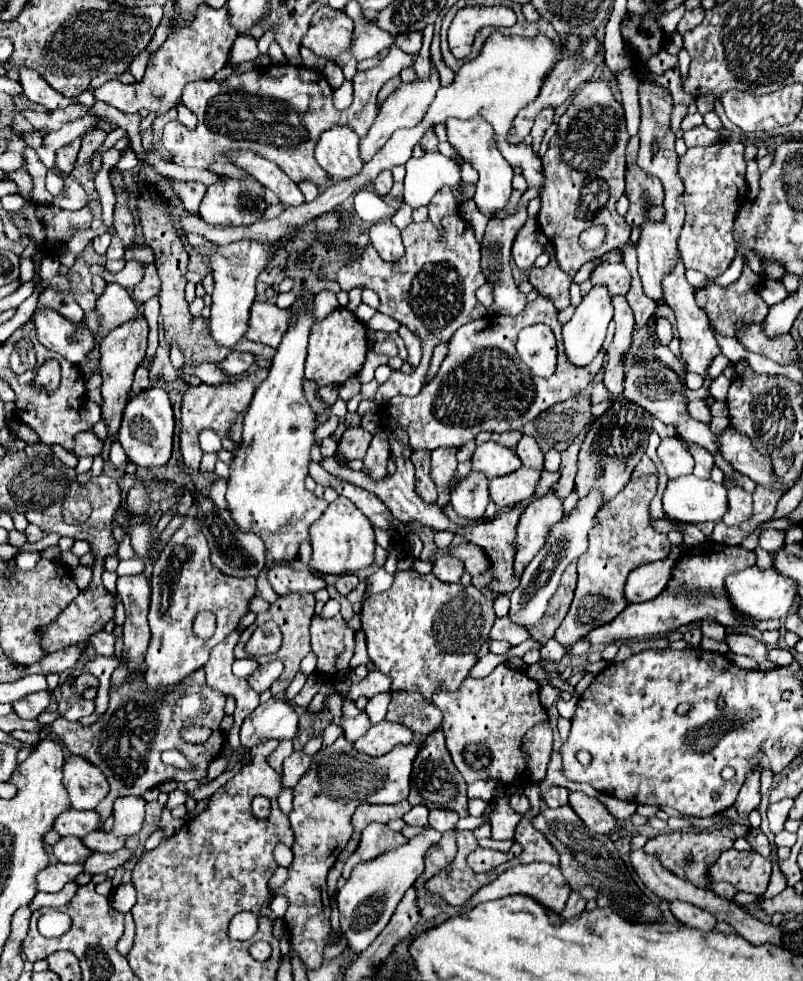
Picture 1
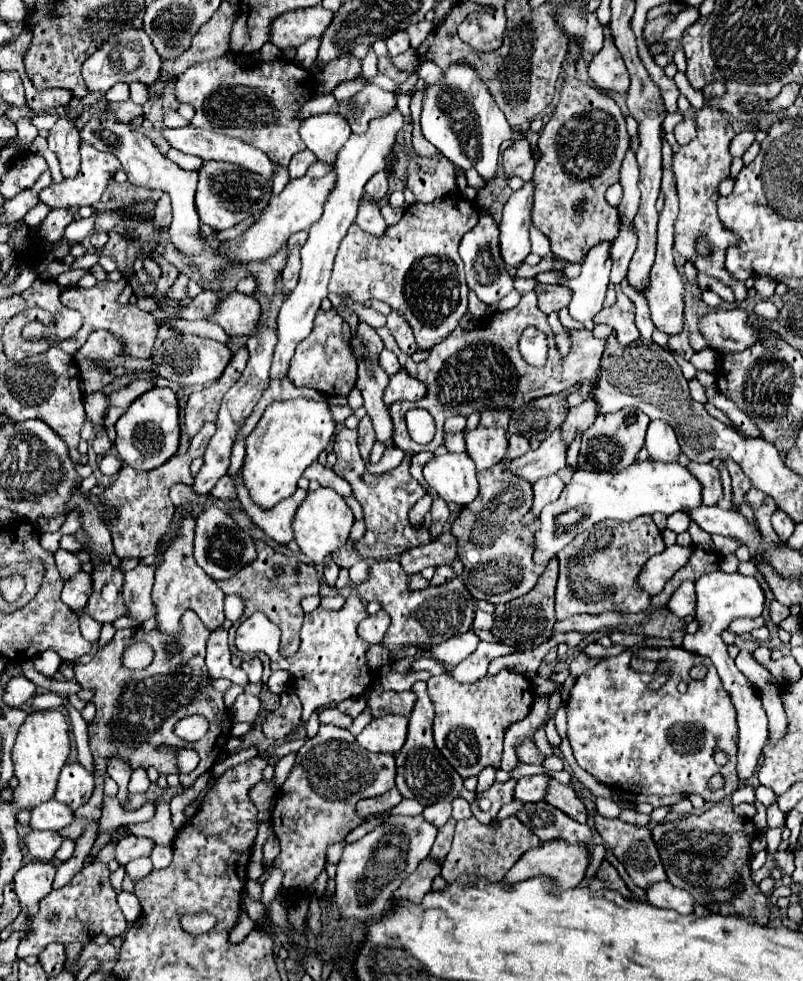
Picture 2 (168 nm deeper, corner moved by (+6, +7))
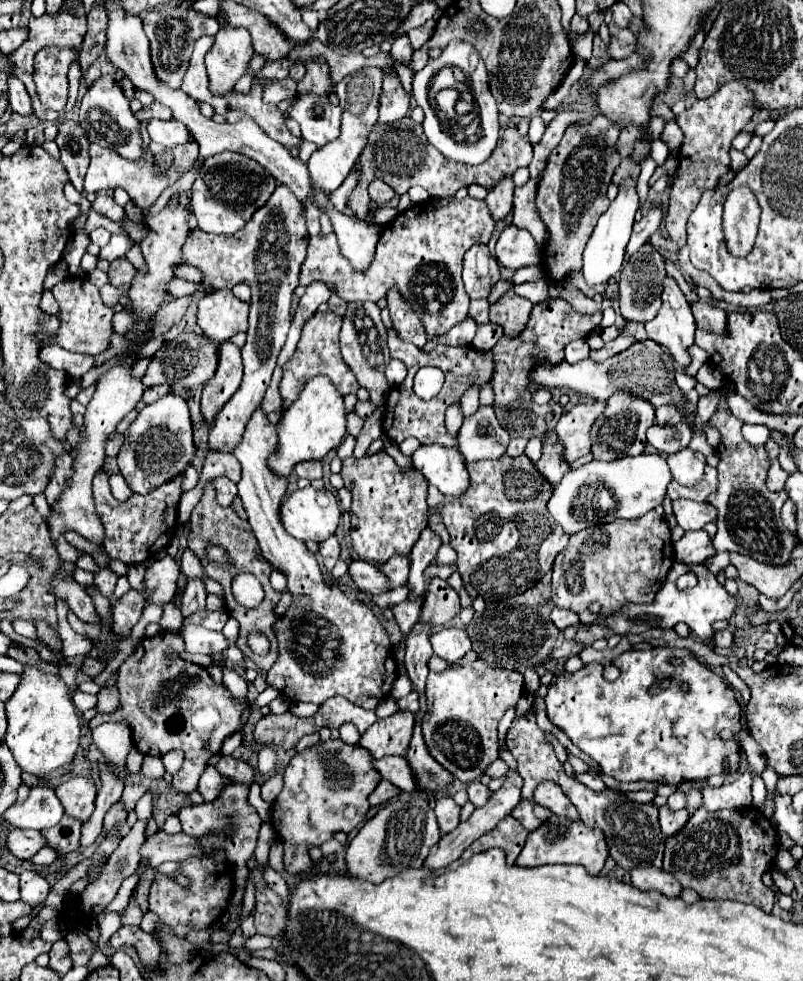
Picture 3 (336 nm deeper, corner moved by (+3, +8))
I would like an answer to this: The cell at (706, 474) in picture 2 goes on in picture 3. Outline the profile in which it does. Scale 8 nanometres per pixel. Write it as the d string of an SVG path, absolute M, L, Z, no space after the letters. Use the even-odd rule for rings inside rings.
M690 449L680 451L678 455L668 455L668 465L674 475L674 481L686 487L694 487L704 479L706 457L702 453L692 453Z

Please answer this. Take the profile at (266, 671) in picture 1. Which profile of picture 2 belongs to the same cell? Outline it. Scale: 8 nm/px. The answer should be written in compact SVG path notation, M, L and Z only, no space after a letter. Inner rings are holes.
M251 658L251 660L245 660L241 664L241 668L245 670L245 674L249 676L249 682L261 682L261 674L263 674L263 664L259 658Z

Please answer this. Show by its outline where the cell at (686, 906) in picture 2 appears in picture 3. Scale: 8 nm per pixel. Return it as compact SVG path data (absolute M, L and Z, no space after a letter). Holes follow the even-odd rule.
M644 867L634 869L634 873L630 875L634 887L638 887L640 891L660 891L668 899L678 899L682 893L682 885L674 879L674 875L666 871L654 871L652 867Z

